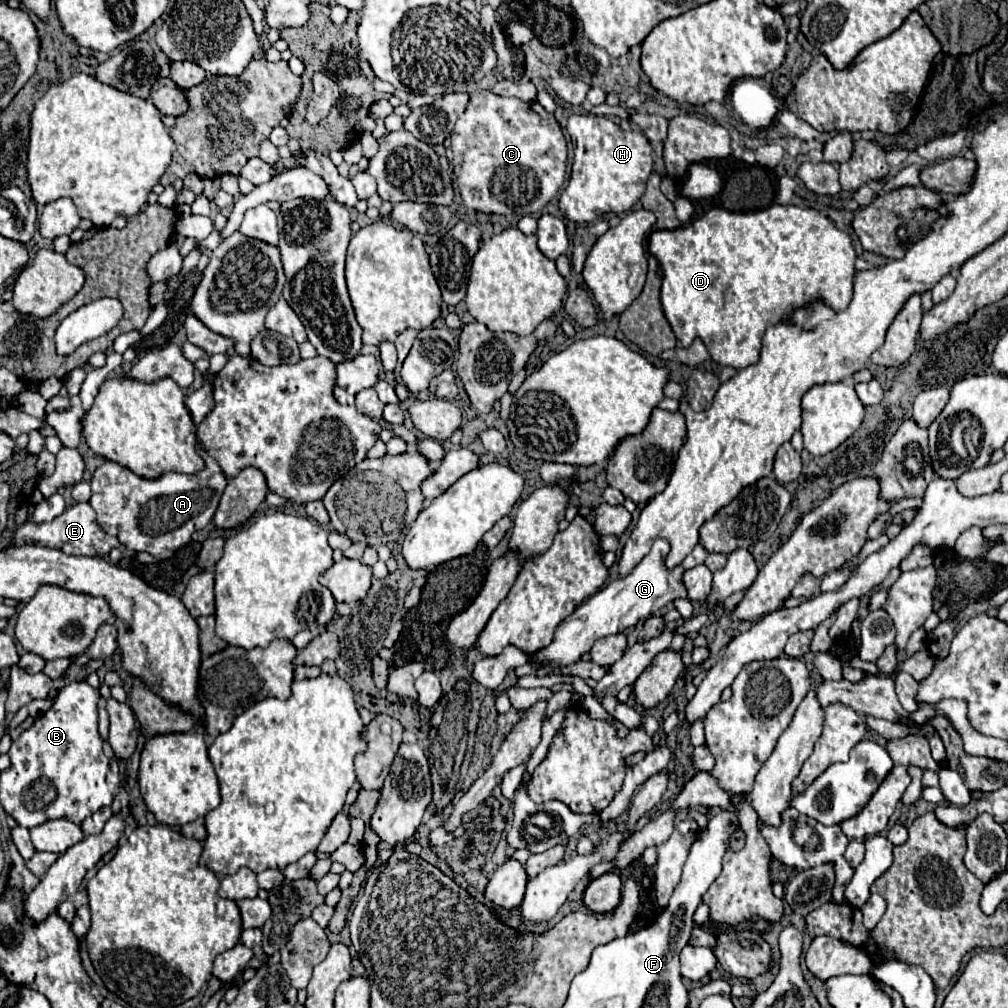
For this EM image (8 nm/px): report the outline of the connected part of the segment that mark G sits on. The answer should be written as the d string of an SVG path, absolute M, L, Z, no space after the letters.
M656 540L652 544L650 554L628 576L610 582L600 592L590 596L584 604L580 604L558 626L554 642L548 648L544 648L536 654L536 658L538 658L536 664L538 666L542 666L546 662L558 664L558 666L572 664L572 662L580 660L580 656L584 652L588 652L598 638L618 634L618 632L626 632L628 628L634 628L638 622L646 620L648 616L656 616L656 612L660 612L666 604L674 602L676 598L686 598L686 590L684 590L682 580L680 580L682 572L684 572L682 564L678 564L672 570L664 566L668 550L670 550L668 540Z

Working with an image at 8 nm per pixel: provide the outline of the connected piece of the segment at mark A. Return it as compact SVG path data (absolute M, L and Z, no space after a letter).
M198 446L198 454L204 460L204 470L196 474L166 472L154 480L136 476L132 470L106 460L96 468L92 476L90 506L96 510L98 526L116 536L126 548L134 552L148 552L160 556L166 550L178 550L188 544L196 530L208 526L214 518L218 502L228 484L218 462Z

